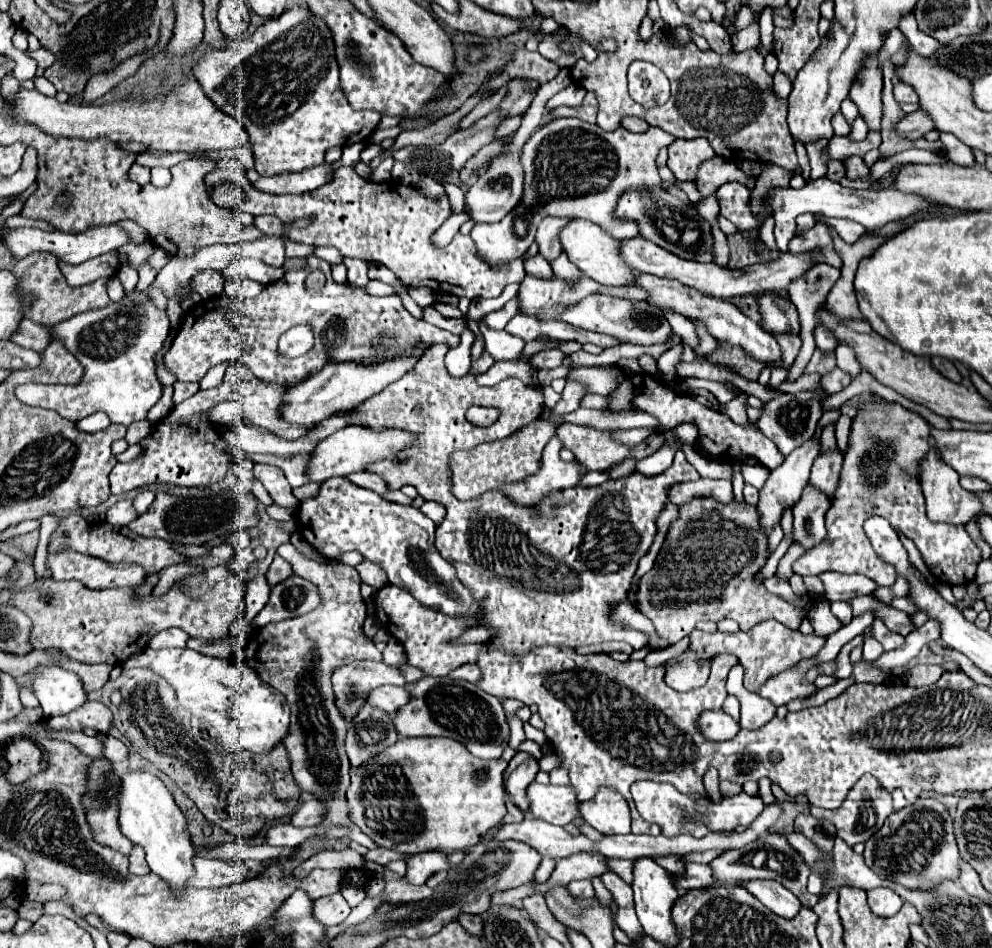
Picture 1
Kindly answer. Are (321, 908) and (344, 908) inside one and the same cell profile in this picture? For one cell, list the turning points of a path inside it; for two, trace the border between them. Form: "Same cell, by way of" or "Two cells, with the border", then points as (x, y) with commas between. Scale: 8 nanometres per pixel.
Same cell, by way of (338, 908)

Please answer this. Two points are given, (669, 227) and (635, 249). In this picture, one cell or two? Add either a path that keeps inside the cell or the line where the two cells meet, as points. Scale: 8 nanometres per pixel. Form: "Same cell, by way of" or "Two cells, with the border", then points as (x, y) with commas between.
Two cells, with the border (637, 236), (641, 237), (641, 240), (651, 241), (653, 244), (658, 245), (658, 247), (673, 253), (676, 257), (700, 263), (714, 262)

